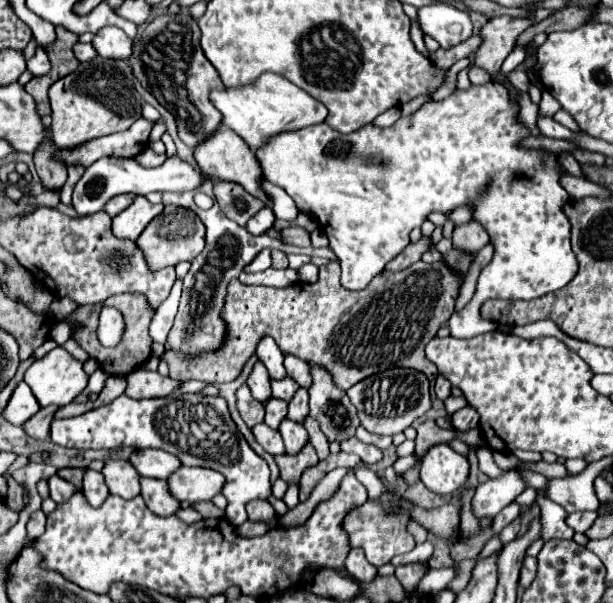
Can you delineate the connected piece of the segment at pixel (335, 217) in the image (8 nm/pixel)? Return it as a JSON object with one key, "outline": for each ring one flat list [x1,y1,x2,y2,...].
{"outline":[[496,82,454,90,454,94,442,102,430,100,418,112,402,116,390,128,366,124,356,132,340,134,322,122,296,132,280,132,280,136,272,136,264,148,258,148,256,158,264,178,284,188,298,210,310,212,320,222,332,252,340,260,340,282,352,292,364,290,370,280,410,244,412,228,422,226,430,212,450,214,454,208,476,200,474,218,490,234,494,260,482,268,474,298,448,320,454,338,472,338,499,328,499,324,480,315,480,306,488,298,534,300,564,288,578,272,578,260,570,248,570,222,562,212,568,192,560,186,558,162,540,150,520,148,518,142,528,134,528,128,518,120,518,106,510,100,506,88]]}

